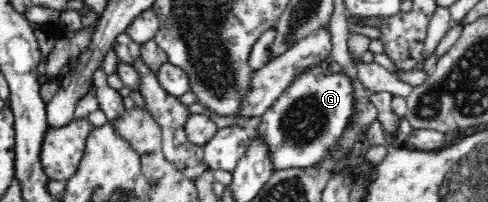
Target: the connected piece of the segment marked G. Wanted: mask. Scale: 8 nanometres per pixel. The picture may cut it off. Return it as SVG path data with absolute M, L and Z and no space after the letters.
M327 60L323 61L320 65L316 67L307 69L304 73L301 73L281 94L280 98L262 115L261 124L255 132L259 137L263 137L263 141L267 141L269 149L271 149L271 159L273 159L273 165L275 165L276 170L282 169L307 169L311 166L317 165L317 162L323 161L324 157L328 154L330 147L334 146L334 143L342 136L342 133L346 130L350 119L352 118L354 112L354 96L353 96L353 85L351 81L347 81L345 73L342 74L328 74L325 71L325 66L327 66Z

